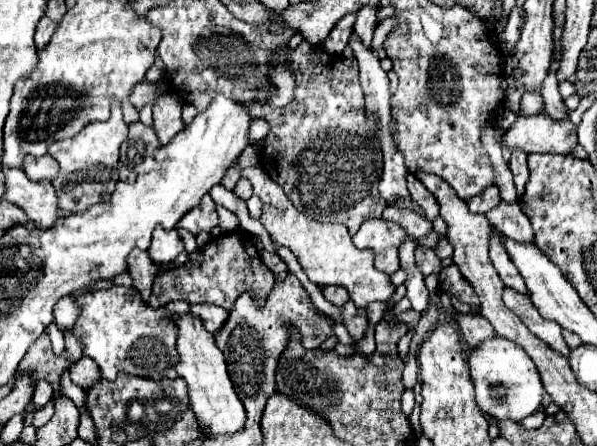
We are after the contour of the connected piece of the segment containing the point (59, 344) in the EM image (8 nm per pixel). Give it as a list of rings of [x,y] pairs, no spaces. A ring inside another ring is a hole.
[[[54,322],[48,325],[45,332],[49,334],[53,352],[55,353],[55,355],[60,355],[62,350],[65,349],[65,340],[63,332],[62,334],[56,334],[56,327],[54,327]]]

